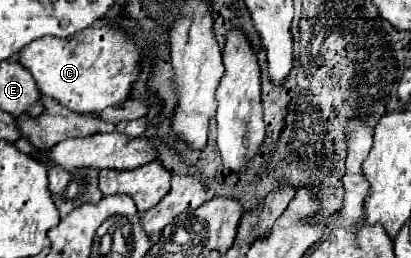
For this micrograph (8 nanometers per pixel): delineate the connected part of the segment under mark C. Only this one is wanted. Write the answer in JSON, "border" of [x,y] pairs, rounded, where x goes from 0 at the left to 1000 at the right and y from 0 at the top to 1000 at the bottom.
{"border":[[[253,97],[214,105],[161,151],[136,151],[136,143],[88,151],[88,167],[73,167],[44,205],[44,244],[78,283],[92,353],[195,446],[234,446],[258,415],[307,391],[316,337],[336,298],[336,229],[341,229],[341,182],[321,151],[311,151],[307,128]]]}

